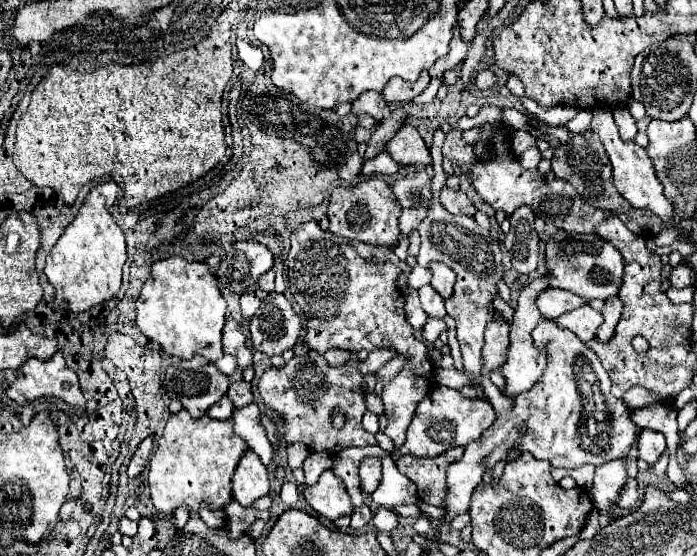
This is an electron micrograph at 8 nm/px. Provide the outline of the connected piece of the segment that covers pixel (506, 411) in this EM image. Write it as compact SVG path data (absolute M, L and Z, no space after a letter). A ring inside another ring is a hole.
M542 319L532 337L534 345L540 347L540 351L546 355L546 371L540 379L540 385L516 397L502 395L500 389L486 377L476 379L456 369L436 369L434 373L434 379L446 387L460 389L460 385L482 385L488 401L496 411L496 419L490 429L482 433L480 441L472 441L472 445L466 447L464 457L458 463L450 465L446 471L450 495L446 499L444 521L450 521L460 513L468 513L470 495L482 481L484 469L494 467L500 459L506 459L512 447L528 451L536 459L546 459L554 467L574 469L586 463L604 465L608 461L622 459L624 455L628 455L634 441L642 433L642 429L630 419L632 409L622 399L612 397L612 381L608 377L608 371L600 365L596 353L580 341L580 337L556 325L554 319ZM520 425L528 429L526 435L518 433Z

